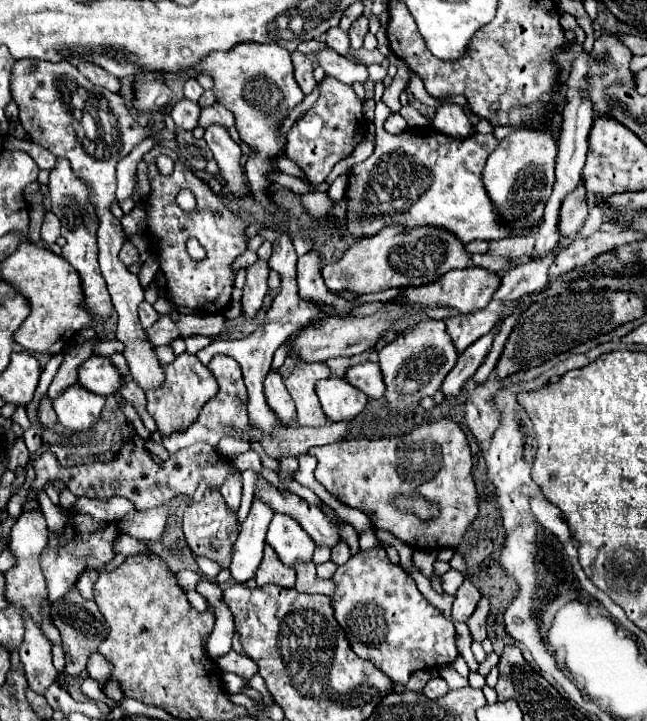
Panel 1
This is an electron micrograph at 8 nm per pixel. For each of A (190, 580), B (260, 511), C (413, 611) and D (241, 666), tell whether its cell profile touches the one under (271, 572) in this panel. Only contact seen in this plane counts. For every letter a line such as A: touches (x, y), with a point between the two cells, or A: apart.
A: apart
B: touches (261, 560)
C: apart
D: apart

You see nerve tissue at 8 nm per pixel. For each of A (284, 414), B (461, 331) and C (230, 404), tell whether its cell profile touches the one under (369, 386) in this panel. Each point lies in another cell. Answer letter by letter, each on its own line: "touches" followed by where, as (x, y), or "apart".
A: apart
B: apart
C: apart

